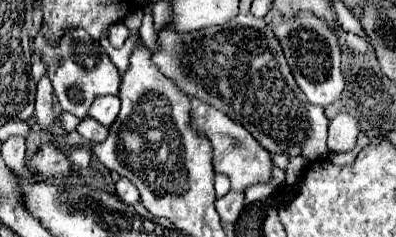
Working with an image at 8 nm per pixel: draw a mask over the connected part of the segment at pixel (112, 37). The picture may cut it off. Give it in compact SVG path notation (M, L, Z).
M117 22L115 26L109 28L109 42L111 42L113 48L121 48L127 36L129 36L129 30L127 30L127 26L123 22Z

